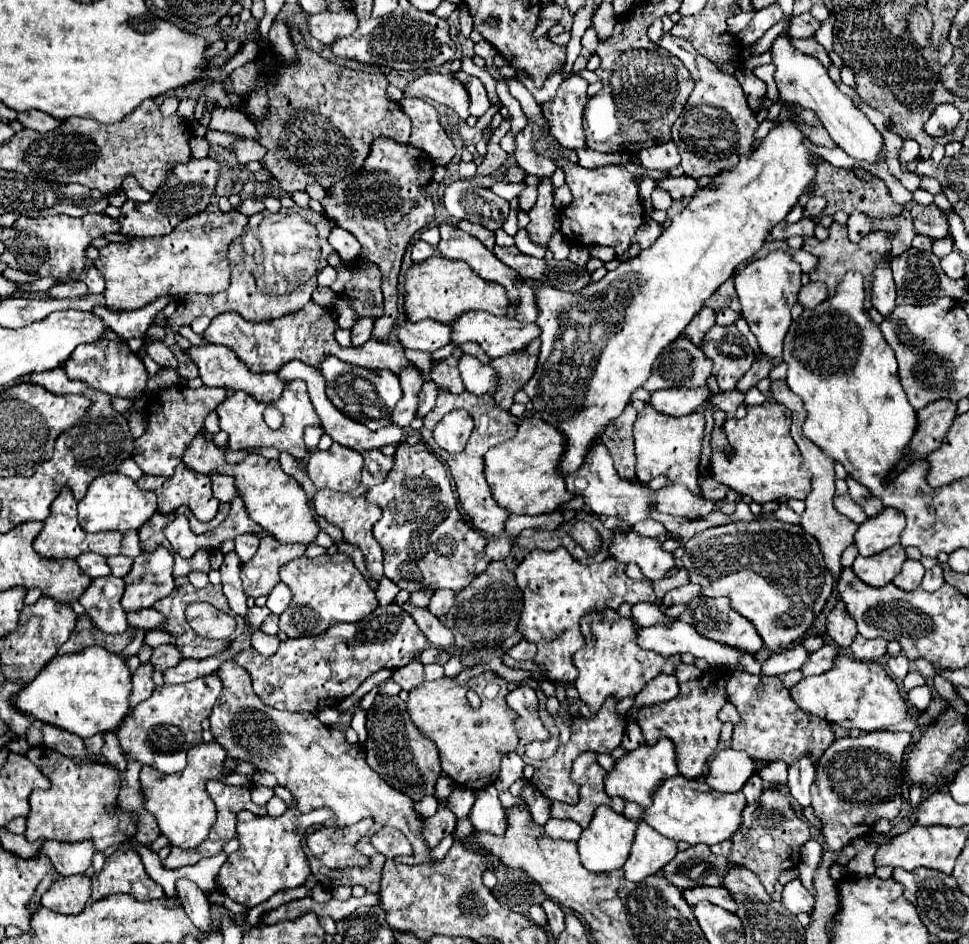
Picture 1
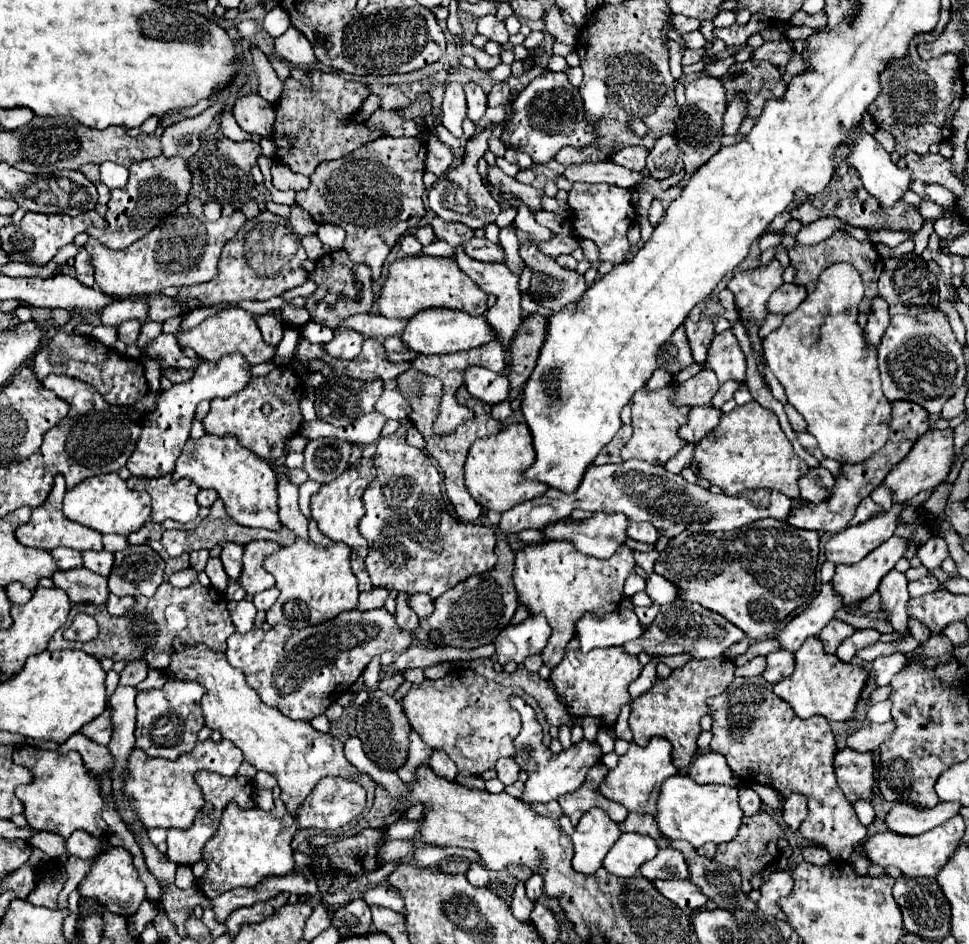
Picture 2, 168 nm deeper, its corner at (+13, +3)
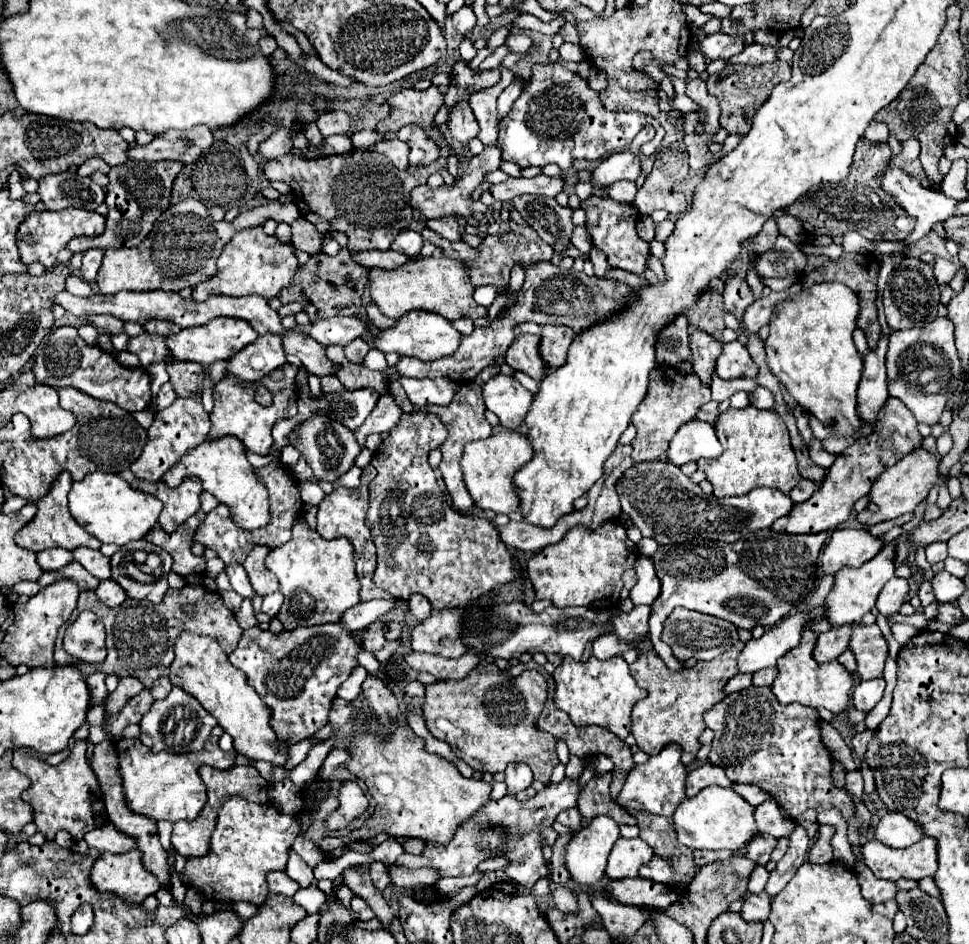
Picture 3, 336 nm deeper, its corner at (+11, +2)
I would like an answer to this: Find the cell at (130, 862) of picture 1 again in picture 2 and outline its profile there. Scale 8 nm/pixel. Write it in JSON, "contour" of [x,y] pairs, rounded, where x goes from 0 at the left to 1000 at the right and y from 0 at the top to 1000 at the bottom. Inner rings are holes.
{"contour":[[[110,898],[106,905],[102,905],[88,932],[82,936],[82,945],[86,951],[100,951],[110,964],[115,964],[117,968],[125,968],[129,972],[137,970],[143,958],[152,951],[150,936],[143,932],[143,926],[137,917],[137,907],[129,898]]]}

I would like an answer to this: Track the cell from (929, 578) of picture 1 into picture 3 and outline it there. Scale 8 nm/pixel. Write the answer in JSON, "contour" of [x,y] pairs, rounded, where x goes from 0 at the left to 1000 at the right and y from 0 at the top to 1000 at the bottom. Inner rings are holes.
{"contour":[[[953,615],[953,618],[950,618],[946,632],[948,632],[948,637],[950,637],[950,641],[953,641],[953,643],[955,643],[955,641],[959,641],[959,639],[963,639],[965,628],[963,628],[963,624],[961,624],[961,618],[959,618],[959,615]]]}

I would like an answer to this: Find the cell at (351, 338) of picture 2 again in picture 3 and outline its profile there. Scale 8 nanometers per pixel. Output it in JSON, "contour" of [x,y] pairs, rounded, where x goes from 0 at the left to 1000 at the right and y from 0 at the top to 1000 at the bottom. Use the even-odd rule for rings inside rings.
{"contour":[[[364,359],[360,365],[354,368],[354,372],[356,372],[356,378],[362,385],[370,385],[373,387],[375,380],[377,380],[377,376],[379,376],[379,372],[381,372],[381,363],[375,361],[375,359]]]}

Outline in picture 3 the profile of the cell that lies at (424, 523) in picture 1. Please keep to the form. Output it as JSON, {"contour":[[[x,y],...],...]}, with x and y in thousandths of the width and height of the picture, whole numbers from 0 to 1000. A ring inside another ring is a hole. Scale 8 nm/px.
{"contour":[[[437,435],[416,438],[414,446],[401,457],[401,463],[391,471],[391,476],[385,482],[383,493],[389,497],[389,505],[381,514],[383,526],[377,556],[381,556],[381,563],[385,565],[385,575],[389,579],[389,603],[385,607],[387,620],[408,635],[420,637],[422,630],[434,628],[445,637],[447,645],[461,645],[482,641],[494,630],[505,628],[517,622],[519,618],[529,615],[531,611],[540,611],[544,632],[542,639],[548,641],[552,637],[550,622],[544,615],[540,601],[529,603],[529,594],[525,588],[527,584],[515,571],[509,552],[494,546],[478,546],[459,531],[459,520],[453,514],[451,501],[441,488],[443,478],[447,474],[453,474],[459,467],[459,463],[461,457],[449,440]]]}

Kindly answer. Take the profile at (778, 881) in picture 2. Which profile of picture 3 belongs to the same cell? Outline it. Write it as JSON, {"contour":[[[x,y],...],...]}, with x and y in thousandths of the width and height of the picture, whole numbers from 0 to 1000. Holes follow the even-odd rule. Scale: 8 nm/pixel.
{"contour":[[[792,946],[785,948],[771,948],[769,959],[765,963],[765,971],[769,976],[789,976],[794,971],[796,950]]]}

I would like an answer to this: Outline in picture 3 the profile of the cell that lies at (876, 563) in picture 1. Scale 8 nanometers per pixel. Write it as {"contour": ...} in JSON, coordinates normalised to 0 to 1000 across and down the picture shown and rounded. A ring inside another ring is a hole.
{"contour":[[[917,573],[911,577],[911,582],[907,584],[905,590],[901,590],[899,594],[895,594],[893,599],[884,601],[884,603],[868,603],[868,607],[862,609],[862,620],[856,626],[853,635],[851,635],[851,643],[853,643],[853,656],[858,658],[858,662],[866,664],[872,660],[882,660],[886,658],[893,649],[901,647],[903,637],[907,626],[911,624],[911,620],[922,611],[924,607],[924,594],[922,594],[922,577],[924,573]]]}

